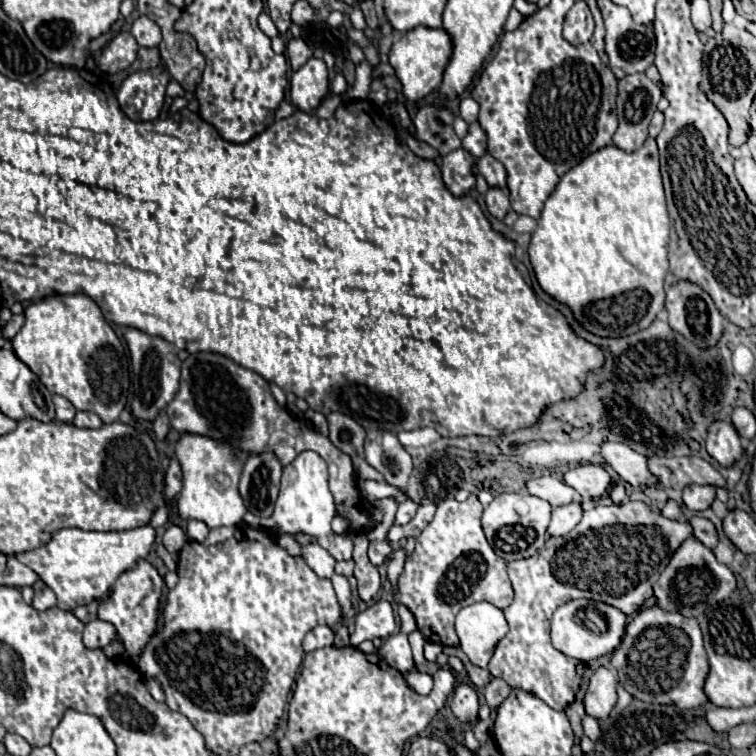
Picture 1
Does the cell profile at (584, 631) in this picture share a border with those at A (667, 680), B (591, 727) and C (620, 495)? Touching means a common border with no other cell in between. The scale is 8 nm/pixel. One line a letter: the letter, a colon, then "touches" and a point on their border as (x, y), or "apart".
A: touches (621, 638)
B: apart
C: apart

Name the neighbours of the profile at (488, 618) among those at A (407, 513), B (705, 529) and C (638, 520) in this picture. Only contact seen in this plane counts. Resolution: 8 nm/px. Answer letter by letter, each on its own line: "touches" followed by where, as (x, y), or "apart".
A: apart
B: apart
C: touches (501, 638)

